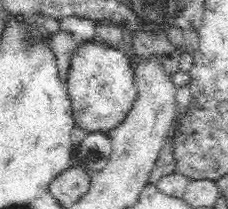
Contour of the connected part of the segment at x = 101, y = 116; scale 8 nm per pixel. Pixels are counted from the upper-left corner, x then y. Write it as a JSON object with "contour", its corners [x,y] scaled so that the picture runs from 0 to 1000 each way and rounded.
{"contour":[[[399,191],[399,201],[351,201],[346,230],[320,254],[307,354],[289,411],[316,483],[316,536],[325,541],[329,598],[386,627],[478,632],[491,612],[531,593],[557,560],[566,526],[601,469],[601,426],[588,392],[588,325],[579,287],[557,268],[539,230],[487,220],[452,191]]]}

